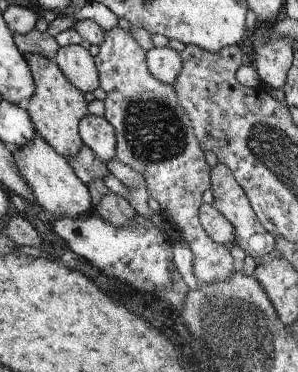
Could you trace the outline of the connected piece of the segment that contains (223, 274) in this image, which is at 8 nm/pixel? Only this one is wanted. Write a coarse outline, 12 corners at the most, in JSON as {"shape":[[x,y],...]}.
{"shape":[[121,26],[95,57],[115,160],[194,254],[239,269],[199,222],[211,168],[173,85]]}

